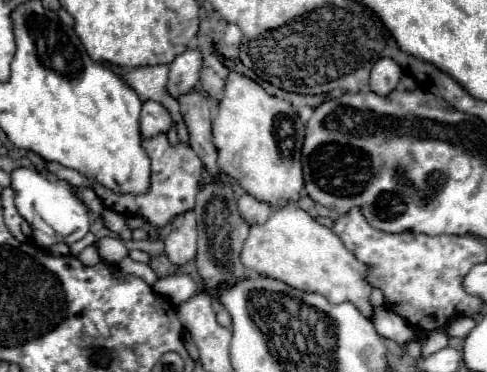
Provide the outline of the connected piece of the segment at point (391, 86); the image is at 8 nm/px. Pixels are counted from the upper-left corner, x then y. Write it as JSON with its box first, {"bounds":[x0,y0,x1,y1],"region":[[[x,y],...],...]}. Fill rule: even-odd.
{"bounds":[369,58,401,96],"region":[[[381,58],[373,70],[371,70],[371,80],[369,80],[369,88],[375,92],[375,94],[381,94],[381,96],[387,96],[391,90],[395,90],[397,82],[401,80],[401,68],[395,60],[391,58]]]}

